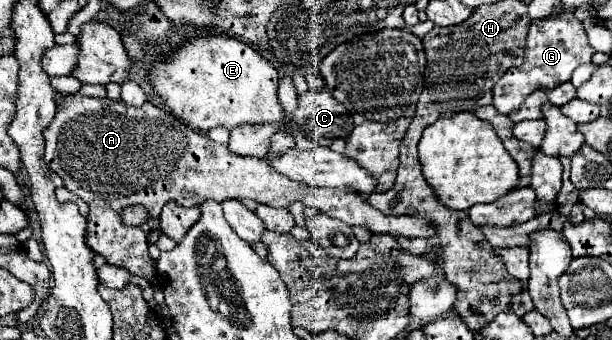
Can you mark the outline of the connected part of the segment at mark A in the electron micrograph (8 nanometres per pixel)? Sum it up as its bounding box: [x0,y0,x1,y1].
[44,94,434,284]

